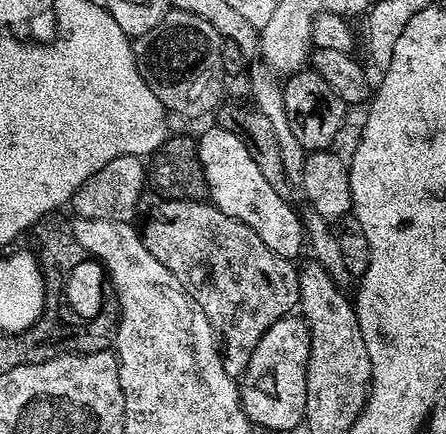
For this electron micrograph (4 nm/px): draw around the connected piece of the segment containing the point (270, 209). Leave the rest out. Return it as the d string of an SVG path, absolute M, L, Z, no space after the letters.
M212 124L203 135L197 138L199 163L205 176L207 198L211 205L225 212L225 216L233 216L233 220L241 220L241 224L249 224L273 252L282 258L298 259L299 249L305 246L303 220L298 209L290 206L288 199L273 190L265 180L264 173L257 168L257 163L250 155L250 148L244 135Z

